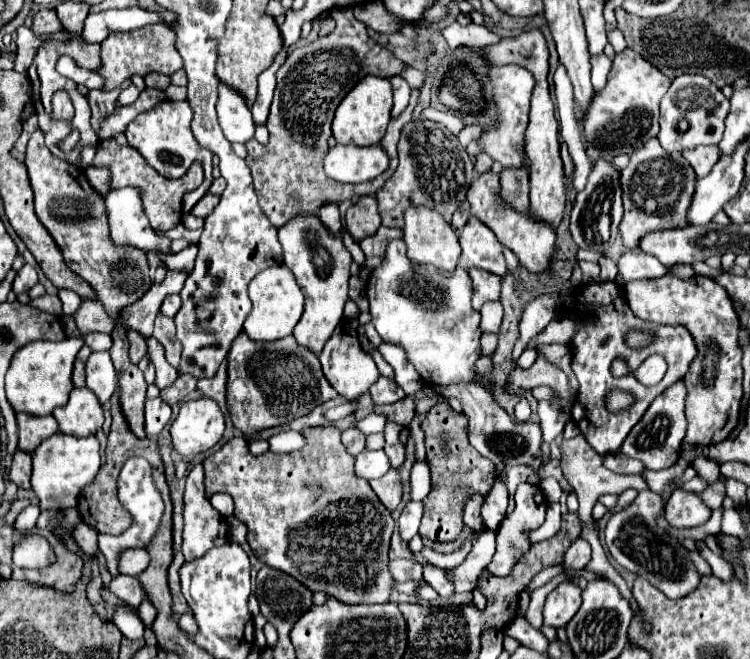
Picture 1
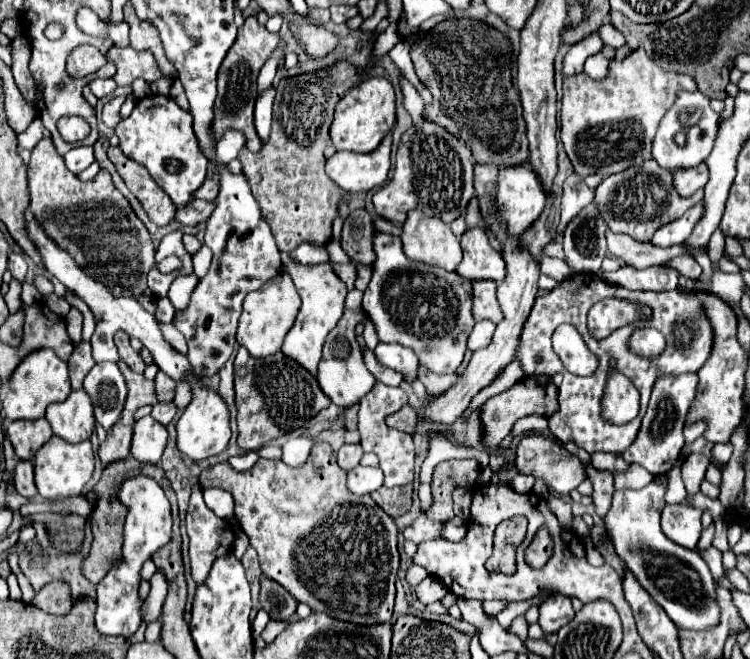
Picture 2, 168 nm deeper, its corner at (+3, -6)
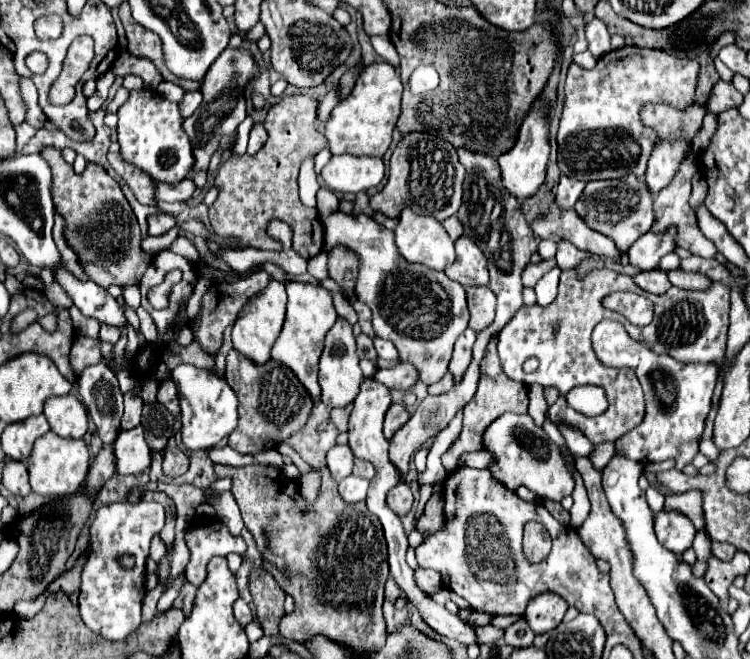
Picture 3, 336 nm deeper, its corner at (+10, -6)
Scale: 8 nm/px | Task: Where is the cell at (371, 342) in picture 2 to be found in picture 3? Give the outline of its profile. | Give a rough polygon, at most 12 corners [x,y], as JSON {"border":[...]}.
{"border":[[356,300],[354,306],[358,314],[358,324],[362,332],[374,338],[370,326],[370,308]]}

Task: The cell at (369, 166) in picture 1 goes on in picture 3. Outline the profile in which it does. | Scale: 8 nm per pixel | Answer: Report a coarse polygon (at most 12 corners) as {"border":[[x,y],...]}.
{"border":[[332,156],[322,180],[358,194],[384,178],[382,158]]}

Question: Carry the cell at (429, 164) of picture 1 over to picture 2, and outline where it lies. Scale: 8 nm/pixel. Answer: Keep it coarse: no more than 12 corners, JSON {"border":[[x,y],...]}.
{"border":[[433,122],[401,138],[375,212],[451,224],[475,196],[465,142]]}

